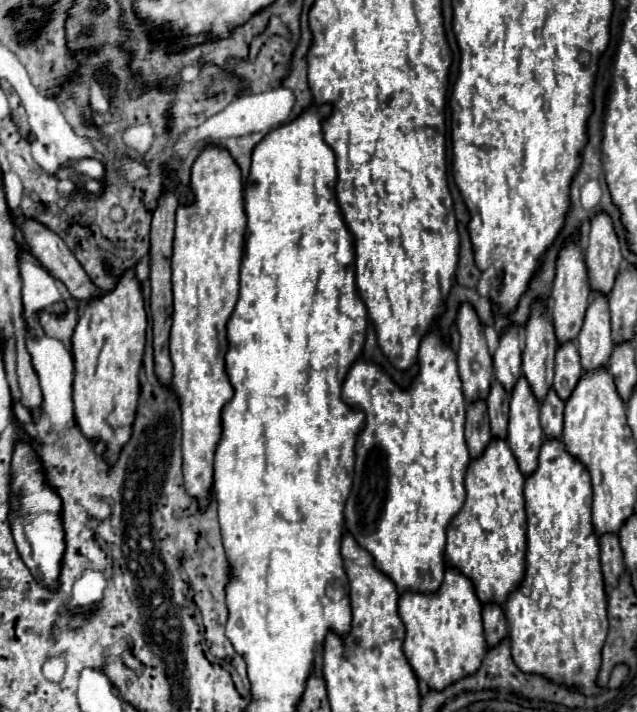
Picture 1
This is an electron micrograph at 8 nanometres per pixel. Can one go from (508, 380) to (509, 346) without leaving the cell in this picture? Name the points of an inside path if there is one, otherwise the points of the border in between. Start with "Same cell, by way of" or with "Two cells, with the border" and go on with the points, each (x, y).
Same cell, by way of (499, 361)

